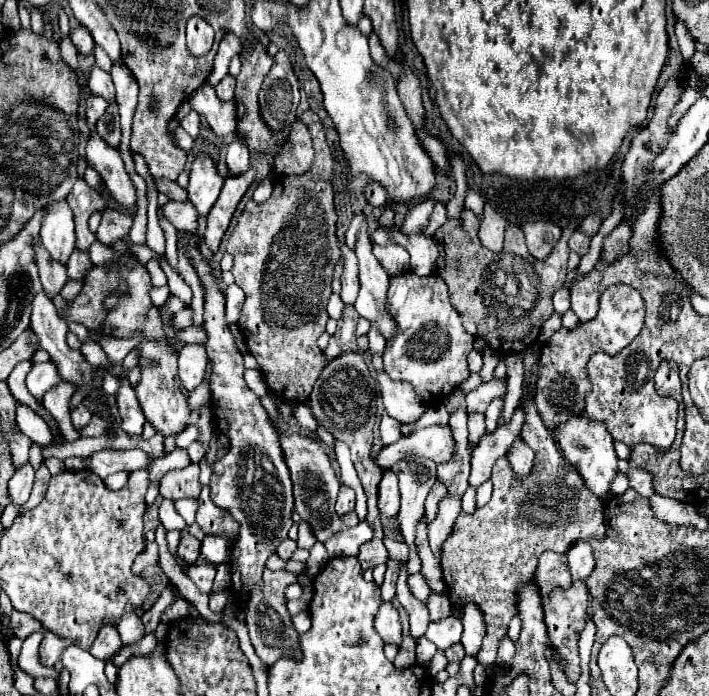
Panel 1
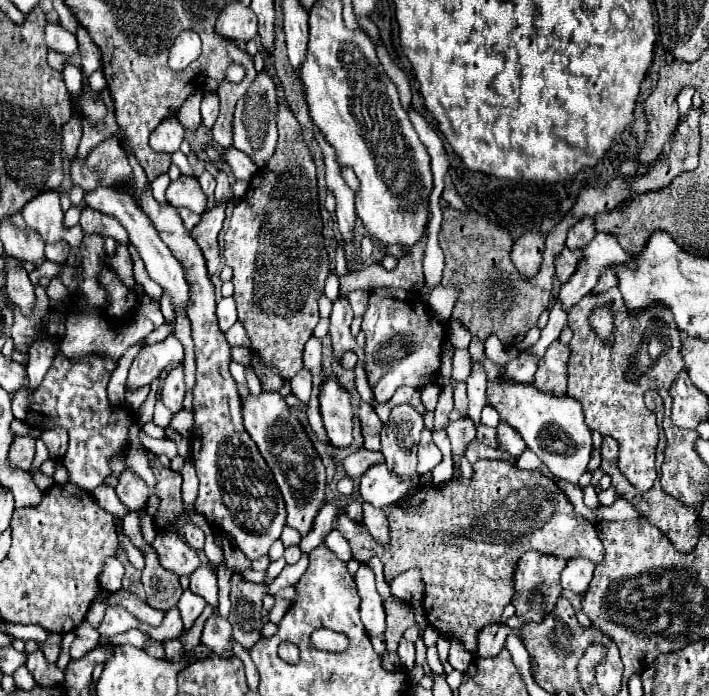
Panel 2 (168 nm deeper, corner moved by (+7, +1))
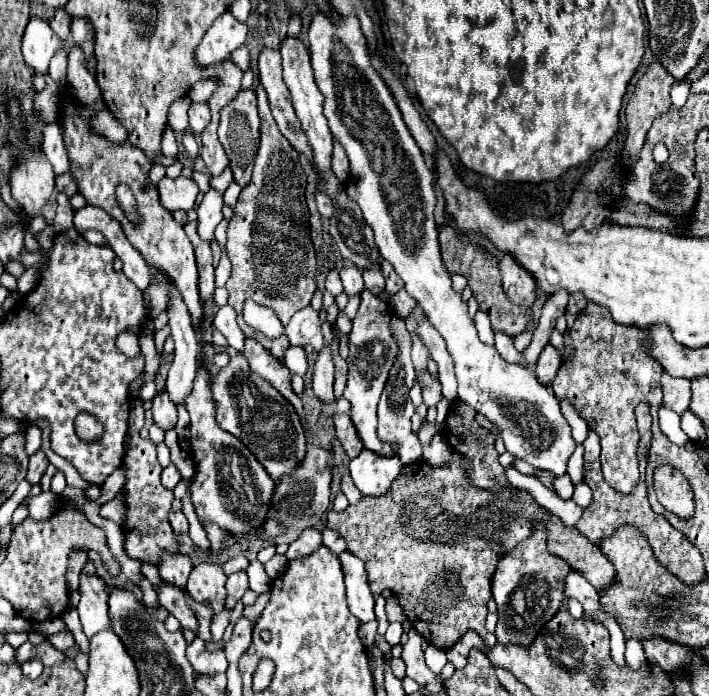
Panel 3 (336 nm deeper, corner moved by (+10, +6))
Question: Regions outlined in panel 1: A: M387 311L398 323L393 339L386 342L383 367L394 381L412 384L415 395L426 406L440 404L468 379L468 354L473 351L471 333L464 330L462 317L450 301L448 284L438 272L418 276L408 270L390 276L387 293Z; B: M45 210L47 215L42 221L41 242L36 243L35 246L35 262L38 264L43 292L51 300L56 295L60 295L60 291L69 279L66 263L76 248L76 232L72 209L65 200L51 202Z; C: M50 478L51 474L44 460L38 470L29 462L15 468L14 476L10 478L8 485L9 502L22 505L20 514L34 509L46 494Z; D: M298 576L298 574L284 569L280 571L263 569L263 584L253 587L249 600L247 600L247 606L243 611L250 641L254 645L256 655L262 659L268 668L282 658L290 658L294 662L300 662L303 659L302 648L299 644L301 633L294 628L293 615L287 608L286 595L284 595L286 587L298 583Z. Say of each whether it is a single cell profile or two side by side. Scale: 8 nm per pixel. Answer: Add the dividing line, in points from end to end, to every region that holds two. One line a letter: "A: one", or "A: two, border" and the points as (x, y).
A: one
B: two, border (39, 243), (52, 258), (65, 265)
C: two, border (37, 470), (34, 473), (29, 496), (22, 505)
D: one

